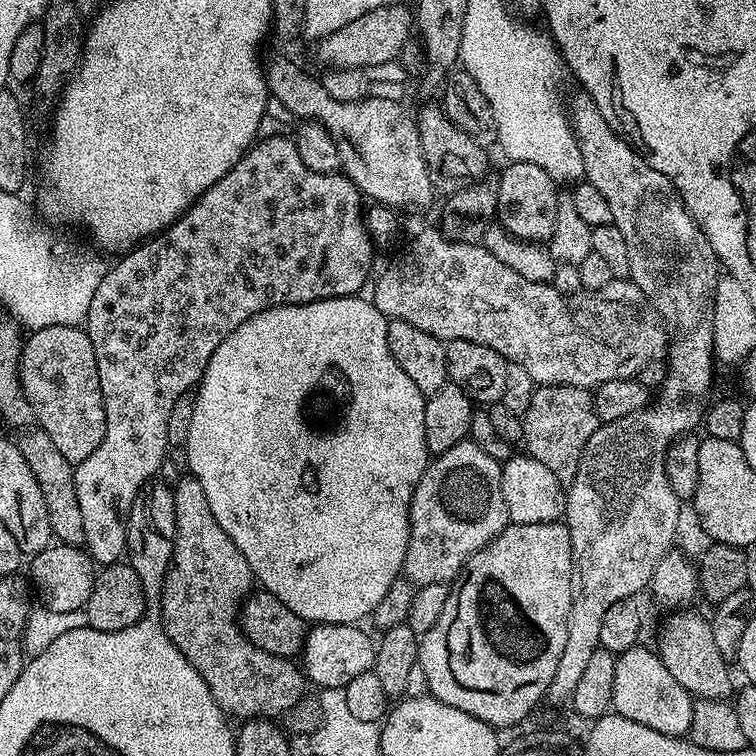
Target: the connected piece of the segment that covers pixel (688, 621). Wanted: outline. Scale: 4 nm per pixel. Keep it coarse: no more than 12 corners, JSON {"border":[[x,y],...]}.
{"border":[[676,610],[660,660],[696,700],[733,695],[711,619]]}

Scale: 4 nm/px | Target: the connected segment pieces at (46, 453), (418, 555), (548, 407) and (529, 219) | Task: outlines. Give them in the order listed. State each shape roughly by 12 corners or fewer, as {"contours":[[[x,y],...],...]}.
{"contours":[[[43,430],[18,443],[53,537],[83,545],[75,467]],[[471,438],[407,505],[403,579],[451,585],[508,527],[501,461]],[[535,389],[522,412],[527,455],[567,486],[601,425],[592,392]],[[534,162],[505,163],[496,220],[547,242],[562,199]]]}

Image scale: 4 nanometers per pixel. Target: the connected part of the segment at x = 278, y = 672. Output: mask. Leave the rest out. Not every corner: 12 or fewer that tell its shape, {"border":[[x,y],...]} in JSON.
{"border":[[190,474],[163,635],[241,721],[283,717],[306,677],[240,631],[254,577]]}

